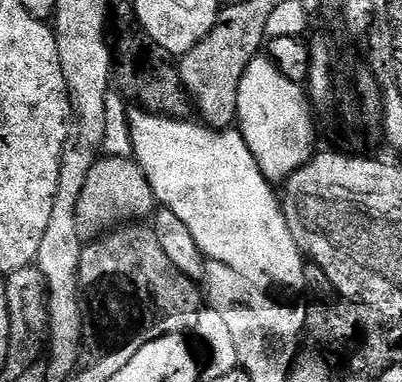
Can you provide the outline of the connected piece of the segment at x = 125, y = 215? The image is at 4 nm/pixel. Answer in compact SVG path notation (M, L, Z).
M99 156L98 162L84 179L84 191L80 191L80 203L76 203L76 235L84 243L97 241L107 233L115 232L135 223L153 218L156 202L152 183L144 175L137 161L128 157Z

